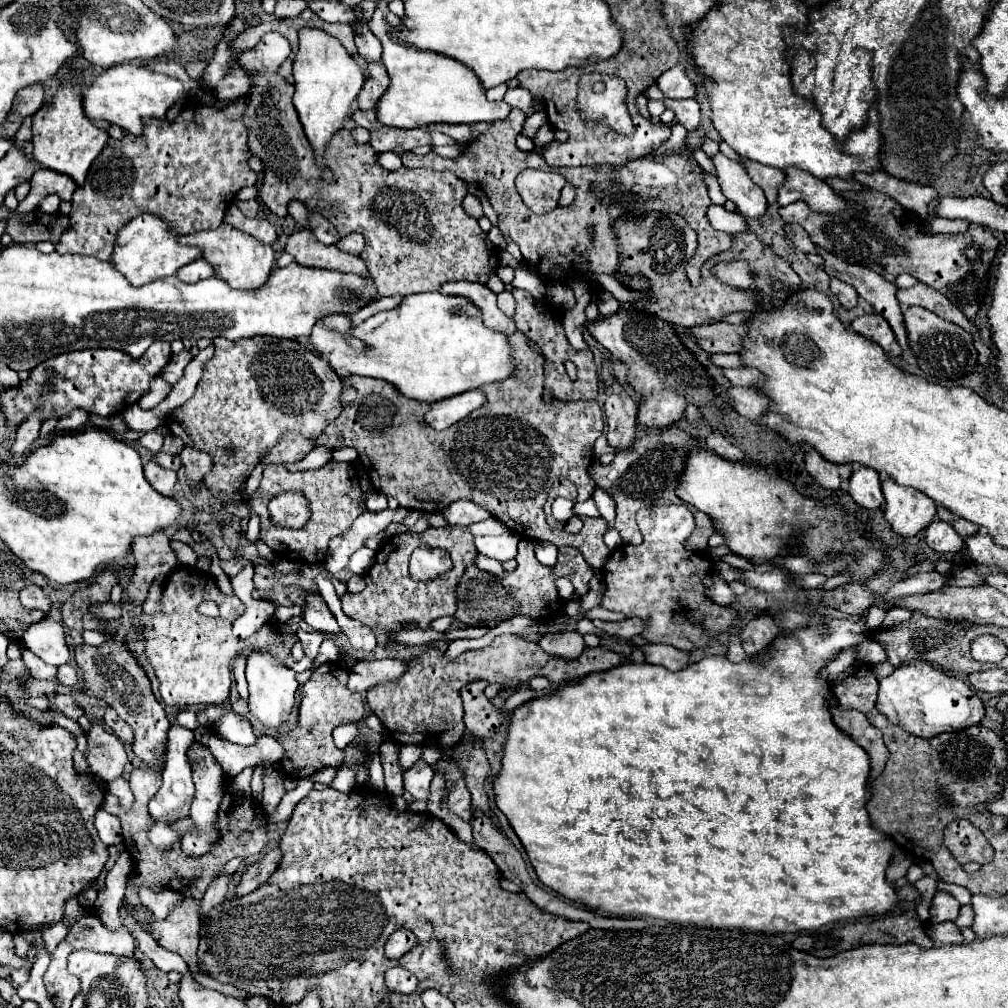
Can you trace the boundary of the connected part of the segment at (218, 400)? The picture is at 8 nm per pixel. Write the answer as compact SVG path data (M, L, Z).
M225 337L213 339L215 355L203 367L203 377L197 383L195 395L181 407L167 415L165 425L173 435L183 439L187 447L201 449L211 455L213 469L205 475L203 483L211 495L223 495L231 501L243 501L245 481L259 459L277 443L287 431L299 431L305 437L317 437L329 423L341 413L341 379L331 365L315 355L311 349L293 339L279 337L249 337L241 341L229 341Z

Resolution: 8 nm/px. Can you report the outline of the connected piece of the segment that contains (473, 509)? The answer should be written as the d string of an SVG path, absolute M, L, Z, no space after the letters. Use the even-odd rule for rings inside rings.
M467 499L447 505L441 515L445 517L445 521L449 525L471 525L471 523L477 523L477 521L483 521L489 517L489 513L483 507L479 507L473 501L467 501Z

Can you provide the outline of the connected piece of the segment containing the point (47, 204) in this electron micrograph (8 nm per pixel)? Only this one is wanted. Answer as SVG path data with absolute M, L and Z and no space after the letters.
M47 195L47 197L39 203L39 209L41 209L43 213L57 213L59 203L61 203L61 199L59 199L57 195Z

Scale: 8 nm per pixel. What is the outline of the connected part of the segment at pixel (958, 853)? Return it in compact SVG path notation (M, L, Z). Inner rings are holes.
M967 819L951 821L943 831L943 843L949 847L949 851L961 865L969 861L985 865L993 857L993 849L989 847L987 839Z

